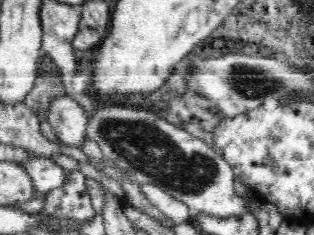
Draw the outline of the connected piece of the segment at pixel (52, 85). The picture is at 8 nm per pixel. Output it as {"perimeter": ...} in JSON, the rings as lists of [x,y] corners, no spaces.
{"perimeter":[[[43,66],[41,72],[38,72],[37,68],[37,77],[33,88],[25,97],[24,103],[41,120],[44,118],[43,116],[47,116],[51,100],[65,94],[65,86],[61,80],[61,69],[59,70],[59,76],[48,76],[48,70]]]}

